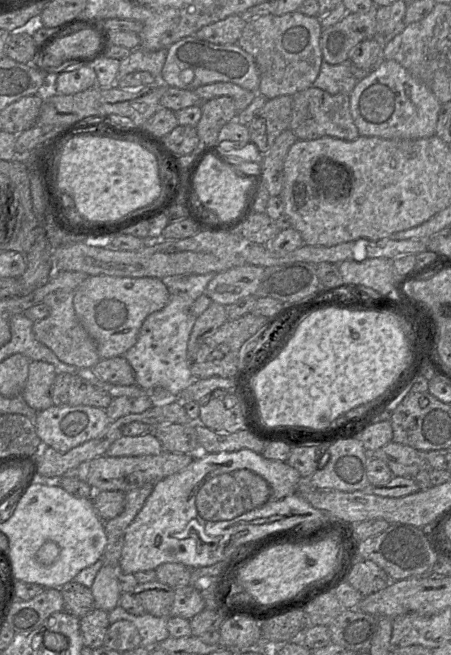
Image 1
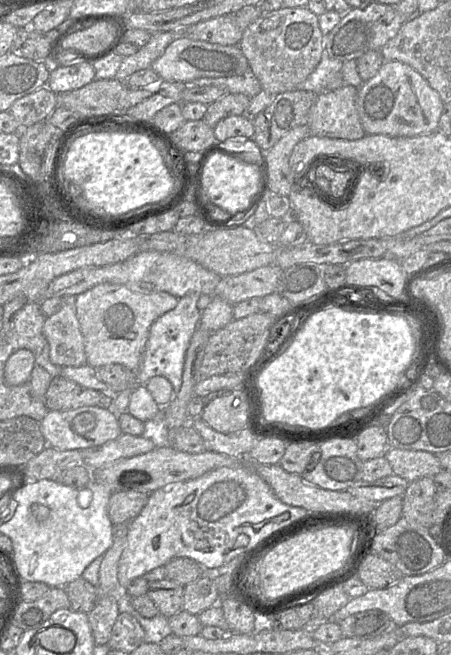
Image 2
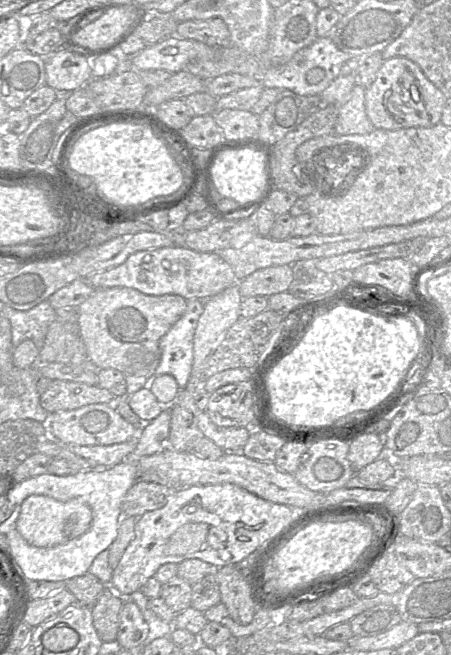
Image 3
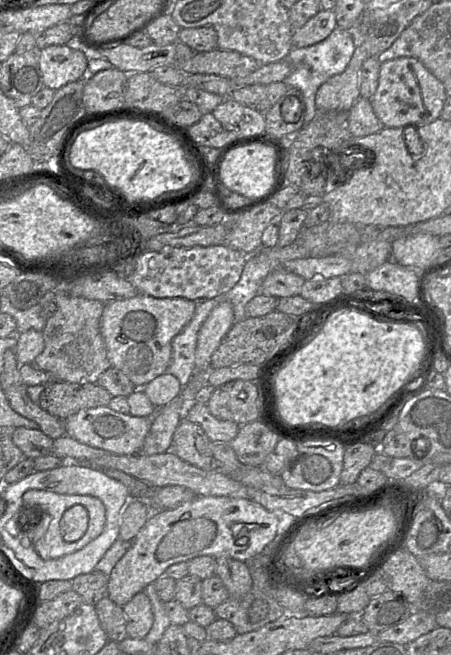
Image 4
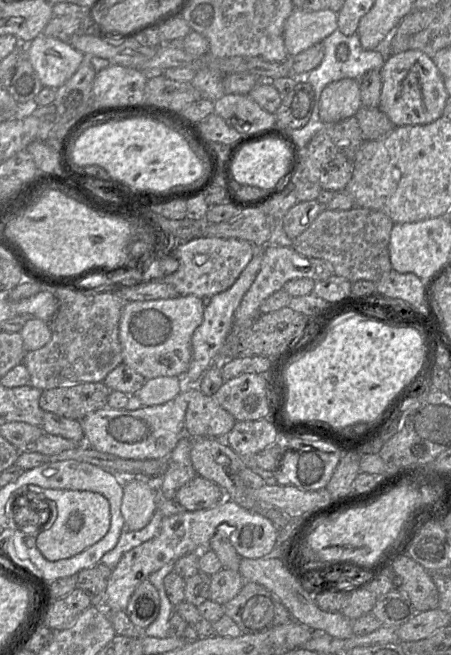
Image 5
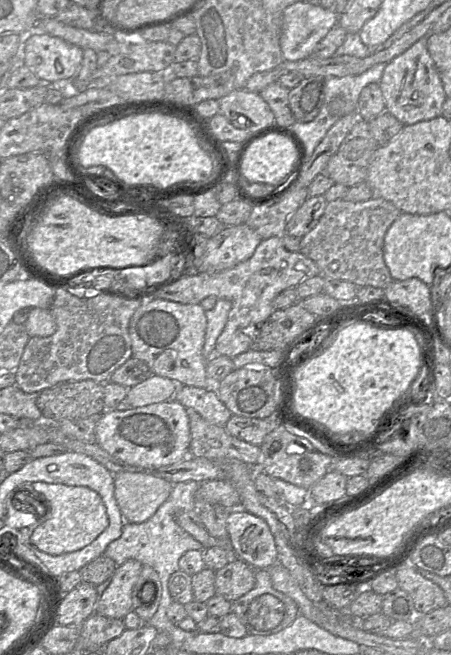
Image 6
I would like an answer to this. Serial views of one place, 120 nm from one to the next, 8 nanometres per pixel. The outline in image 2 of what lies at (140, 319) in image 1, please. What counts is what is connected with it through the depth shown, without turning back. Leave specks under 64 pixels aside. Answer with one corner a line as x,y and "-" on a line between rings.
101,283
78,294
75,300
86,363
95,369
109,364
121,364
137,376
151,325
160,316
174,309
179,298
164,291
144,294
125,285

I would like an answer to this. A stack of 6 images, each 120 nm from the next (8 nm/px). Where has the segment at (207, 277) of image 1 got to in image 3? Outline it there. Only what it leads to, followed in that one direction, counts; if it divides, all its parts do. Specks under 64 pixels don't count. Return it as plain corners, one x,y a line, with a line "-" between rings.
198,298
187,299
186,310
173,326
159,340
160,362
155,370
155,375
168,374
175,378
179,391
185,389
190,378
193,363
193,339
195,329
204,306

